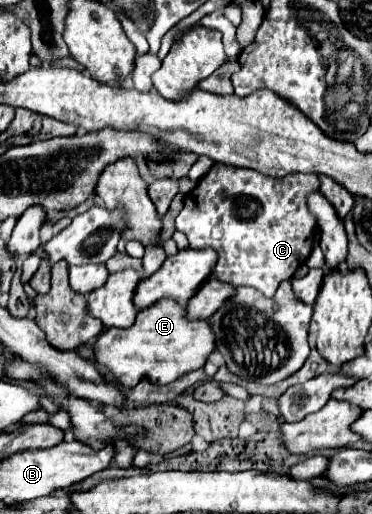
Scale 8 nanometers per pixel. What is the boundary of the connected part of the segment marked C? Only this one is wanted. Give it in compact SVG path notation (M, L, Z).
M213 163L209 173L187 193L185 207L177 215L177 231L185 233L189 247L213 247L219 255L215 277L229 285L249 285L265 297L273 297L279 283L307 261L313 249L315 217L307 209L307 193L319 187L313 173L269 177L253 169Z

